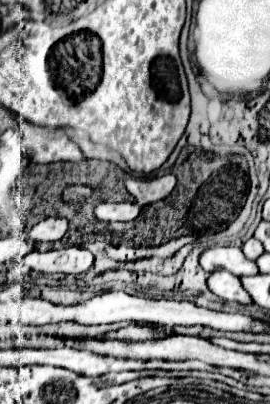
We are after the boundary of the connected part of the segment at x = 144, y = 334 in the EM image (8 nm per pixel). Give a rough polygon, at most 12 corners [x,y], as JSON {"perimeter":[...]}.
{"perimeter":[[126,326],[100,338],[156,340],[164,332],[148,326]]}

